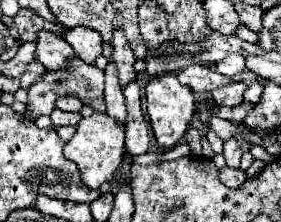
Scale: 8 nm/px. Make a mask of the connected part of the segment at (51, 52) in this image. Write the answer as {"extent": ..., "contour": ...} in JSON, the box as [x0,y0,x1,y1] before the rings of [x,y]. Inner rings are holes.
{"extent":[37,30,75,70],"contour":[[[47,30],[39,32],[37,60],[47,70],[65,70],[65,66],[69,66],[73,58],[75,58],[73,48],[61,36],[55,36],[53,32],[47,32]]]}

